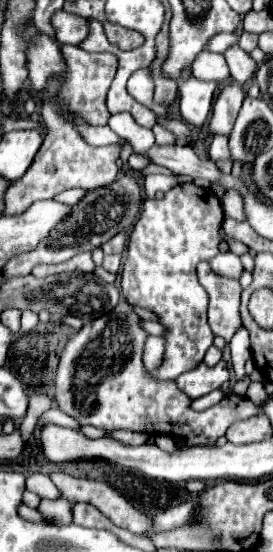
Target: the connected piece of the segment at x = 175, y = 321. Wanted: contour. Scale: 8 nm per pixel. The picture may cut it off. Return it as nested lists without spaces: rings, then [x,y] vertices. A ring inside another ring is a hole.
[[[178,184],[172,190],[164,194],[164,198],[146,198],[140,208],[140,218],[134,226],[134,230],[128,236],[126,256],[120,272],[120,286],[122,296],[140,308],[146,308],[158,316],[158,322],[164,326],[166,334],[166,348],[162,356],[162,364],[154,370],[148,370],[148,374],[154,380],[176,380],[176,376],[196,368],[196,364],[202,362],[206,350],[214,342],[214,334],[208,326],[206,308],[208,308],[208,294],[204,292],[202,284],[196,278],[196,266],[202,260],[214,258],[220,250],[220,228],[222,228],[222,204],[216,198],[212,190],[200,188],[196,184]]]

